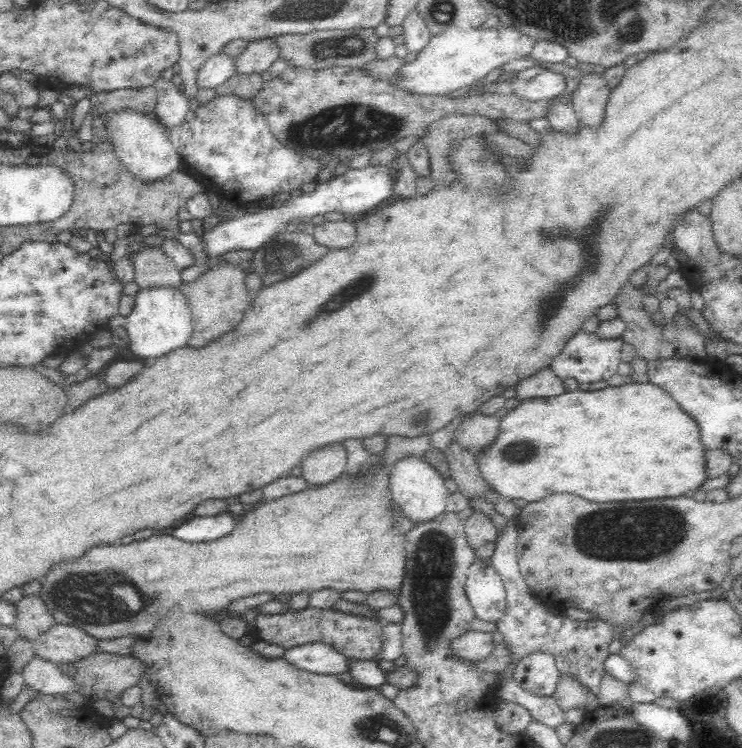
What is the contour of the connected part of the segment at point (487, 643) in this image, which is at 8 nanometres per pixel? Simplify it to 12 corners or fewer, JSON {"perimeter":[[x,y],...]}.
{"perimeter":[[468,631],[450,640],[457,660],[482,662],[495,648],[492,636]]}

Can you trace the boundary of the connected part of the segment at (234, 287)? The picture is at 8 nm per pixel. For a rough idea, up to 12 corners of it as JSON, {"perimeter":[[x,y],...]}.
{"perimeter":[[239,262],[179,286],[193,317],[188,346],[234,328],[251,304]]}

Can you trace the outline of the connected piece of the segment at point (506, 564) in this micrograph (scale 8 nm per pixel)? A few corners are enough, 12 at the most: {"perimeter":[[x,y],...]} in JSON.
{"perimeter":[[514,519],[491,563],[506,610],[509,666],[542,652],[598,693],[612,627],[574,621],[534,597],[519,569]]}

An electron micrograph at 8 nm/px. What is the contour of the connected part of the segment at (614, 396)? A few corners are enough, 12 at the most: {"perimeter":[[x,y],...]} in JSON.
{"perimeter":[[648,381],[521,401],[477,463],[509,500],[690,496],[700,427]]}

